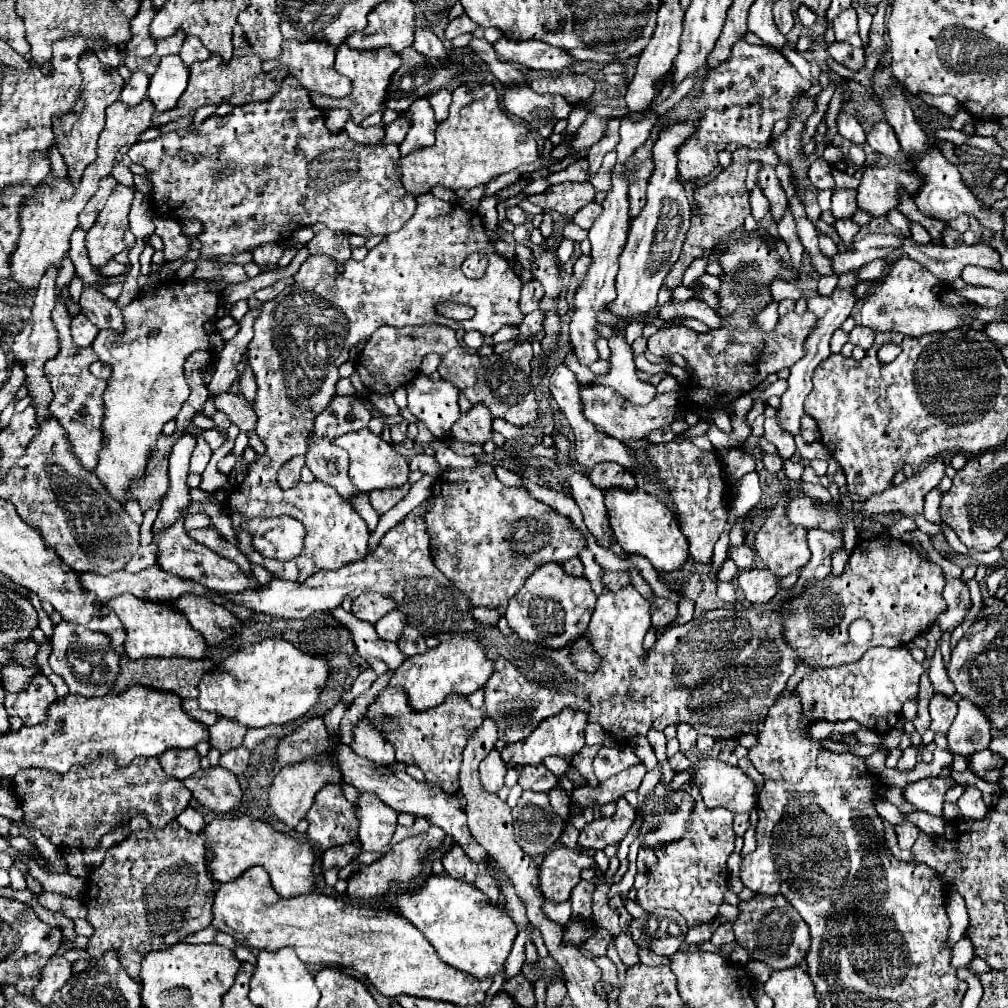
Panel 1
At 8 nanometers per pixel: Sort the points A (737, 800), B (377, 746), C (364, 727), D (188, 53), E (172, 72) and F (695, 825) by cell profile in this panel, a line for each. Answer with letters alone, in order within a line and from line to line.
A
B C
D
E
F

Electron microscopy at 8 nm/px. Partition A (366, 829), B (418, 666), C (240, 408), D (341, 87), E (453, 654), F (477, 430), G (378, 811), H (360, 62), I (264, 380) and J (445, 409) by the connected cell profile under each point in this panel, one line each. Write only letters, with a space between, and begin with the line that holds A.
A G
B E
C
D
F
H
I
J

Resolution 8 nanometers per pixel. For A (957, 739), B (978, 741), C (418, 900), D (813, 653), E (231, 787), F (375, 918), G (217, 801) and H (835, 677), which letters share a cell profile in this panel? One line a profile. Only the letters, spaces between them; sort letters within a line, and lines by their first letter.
A B
C
D
E G
F
H

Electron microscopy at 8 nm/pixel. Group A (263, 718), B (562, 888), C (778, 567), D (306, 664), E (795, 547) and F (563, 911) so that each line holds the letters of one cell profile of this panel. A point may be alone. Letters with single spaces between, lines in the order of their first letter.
A D
B
C E
F

